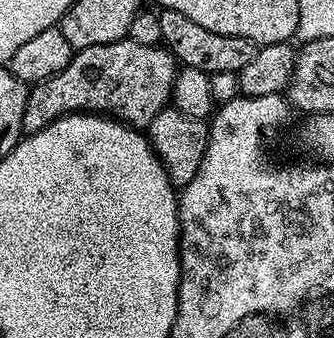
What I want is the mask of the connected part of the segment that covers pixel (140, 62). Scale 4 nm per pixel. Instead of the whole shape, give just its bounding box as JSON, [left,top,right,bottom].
[24,37,177,135]

